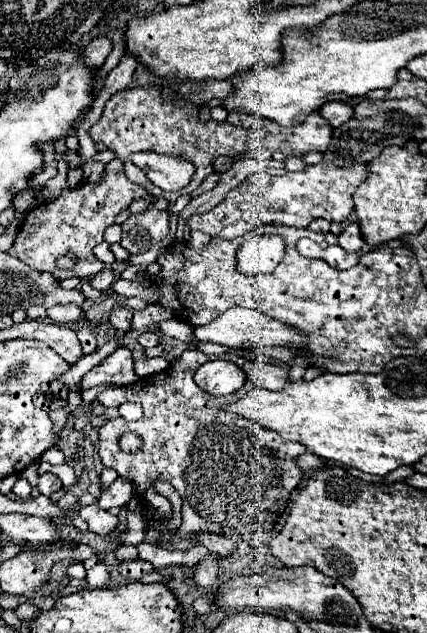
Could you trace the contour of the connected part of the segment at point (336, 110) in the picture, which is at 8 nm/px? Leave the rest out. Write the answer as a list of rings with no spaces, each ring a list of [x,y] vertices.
[[[334,102],[334,104],[324,104],[320,108],[320,116],[332,126],[338,128],[338,124],[344,124],[352,116],[352,108],[346,102]]]

